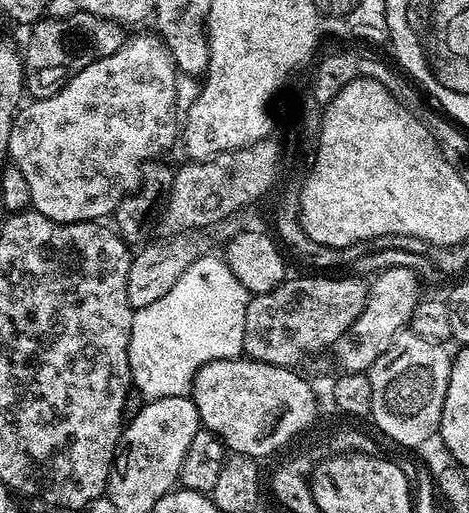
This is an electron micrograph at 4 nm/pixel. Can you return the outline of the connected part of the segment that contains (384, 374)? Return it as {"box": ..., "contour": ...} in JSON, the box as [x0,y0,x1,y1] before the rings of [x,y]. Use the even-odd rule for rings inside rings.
{"box":[368,330,452,450],"contour":[[[403,330],[376,358],[368,373],[372,382],[372,421],[388,439],[410,450],[433,441],[441,429],[452,363],[446,347],[445,343],[418,336],[413,330]]]}

